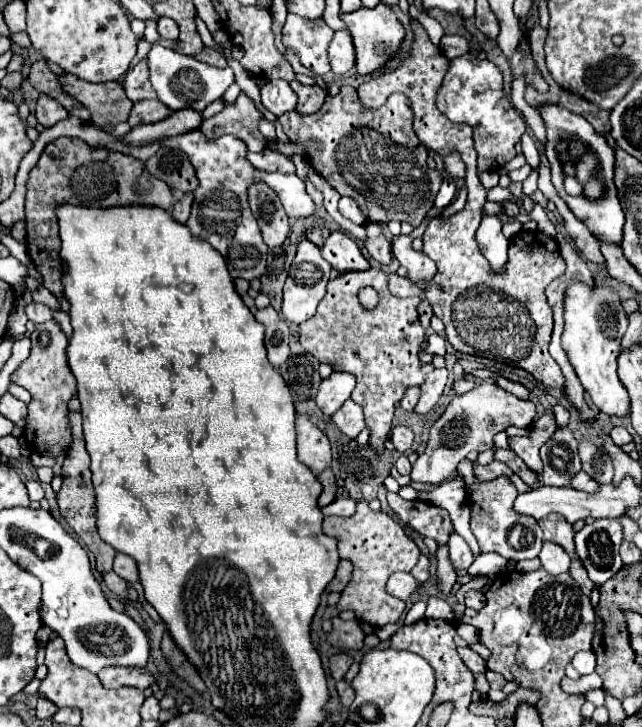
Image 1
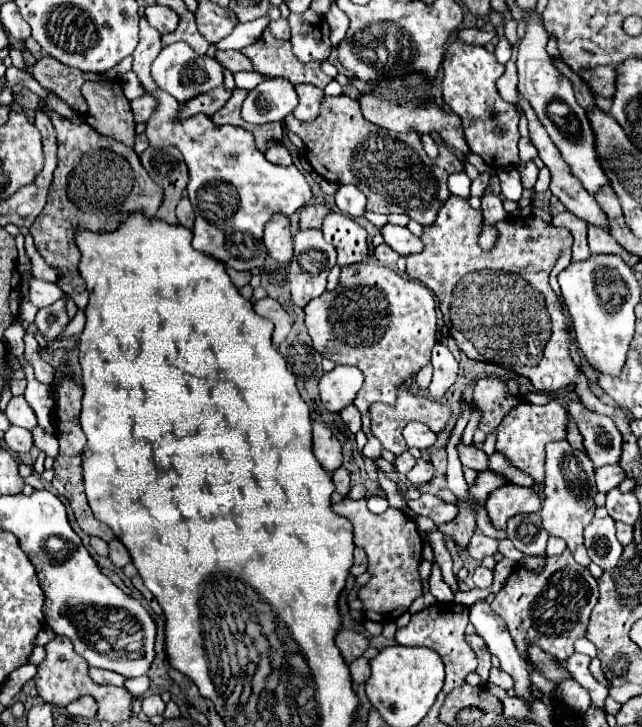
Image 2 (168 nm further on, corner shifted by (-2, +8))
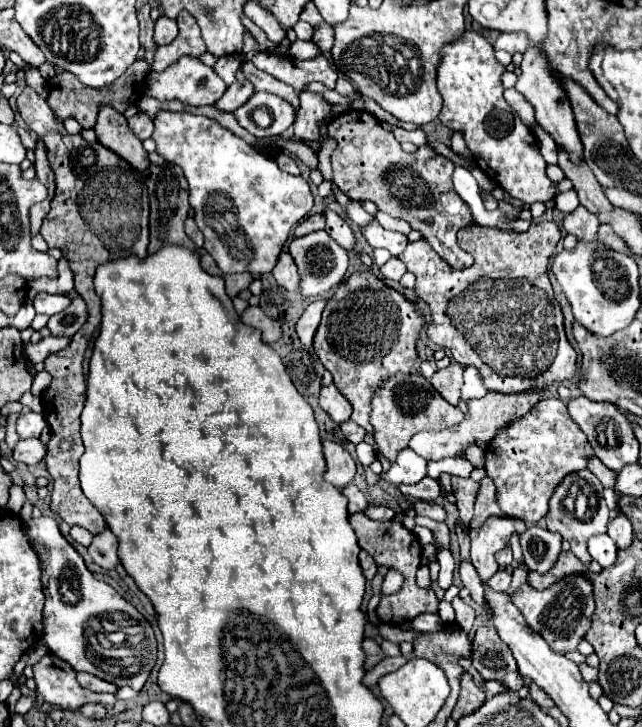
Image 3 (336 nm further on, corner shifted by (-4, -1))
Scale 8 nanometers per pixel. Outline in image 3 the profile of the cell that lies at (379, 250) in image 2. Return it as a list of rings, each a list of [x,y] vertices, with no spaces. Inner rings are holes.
[[[392,257],[390,261],[386,261],[386,263],[380,267],[380,273],[382,273],[382,277],[386,277],[386,279],[398,281],[398,279],[406,273],[406,265],[404,265],[400,259]]]

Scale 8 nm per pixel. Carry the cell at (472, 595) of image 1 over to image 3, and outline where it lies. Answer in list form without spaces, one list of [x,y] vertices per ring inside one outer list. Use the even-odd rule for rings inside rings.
[[[500,569],[498,573],[494,573],[494,575],[486,581],[486,587],[494,589],[494,591],[506,591],[506,589],[510,587],[510,575],[508,575],[504,569]]]

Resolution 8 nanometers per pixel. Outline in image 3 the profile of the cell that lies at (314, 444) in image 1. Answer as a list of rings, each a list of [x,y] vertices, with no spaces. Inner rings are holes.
[[[324,441],[322,445],[324,445],[324,457],[326,457],[324,479],[328,483],[332,483],[336,489],[342,489],[344,485],[348,485],[354,479],[356,463],[354,463],[352,455],[338,443]]]

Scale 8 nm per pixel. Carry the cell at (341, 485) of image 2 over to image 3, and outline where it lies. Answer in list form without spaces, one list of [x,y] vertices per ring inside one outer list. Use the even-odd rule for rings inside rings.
[[[354,483],[346,485],[346,487],[342,489],[342,493],[344,493],[344,497],[348,499],[348,513],[350,513],[350,515],[352,515],[352,513],[358,513],[358,511],[364,511],[364,509],[368,507],[368,501],[366,501],[364,493],[362,493]]]

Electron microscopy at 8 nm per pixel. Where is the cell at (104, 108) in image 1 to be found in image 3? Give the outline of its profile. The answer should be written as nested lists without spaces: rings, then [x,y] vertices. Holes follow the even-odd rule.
[[[112,105],[100,107],[94,131],[96,131],[98,143],[102,143],[110,151],[118,153],[134,169],[144,171],[150,165],[148,153],[142,149],[142,141],[128,129],[126,117],[122,113],[118,113]]]

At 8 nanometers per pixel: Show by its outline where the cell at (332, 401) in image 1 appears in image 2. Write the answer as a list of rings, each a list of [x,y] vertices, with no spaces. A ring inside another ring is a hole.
[[[336,366],[320,378],[320,400],[330,412],[340,412],[354,402],[362,382],[364,376],[356,366]]]

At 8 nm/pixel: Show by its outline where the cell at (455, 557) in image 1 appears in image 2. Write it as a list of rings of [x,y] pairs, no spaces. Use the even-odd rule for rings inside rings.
[[[476,532],[468,544],[468,552],[474,560],[482,560],[484,556],[492,556],[498,552],[498,540]]]

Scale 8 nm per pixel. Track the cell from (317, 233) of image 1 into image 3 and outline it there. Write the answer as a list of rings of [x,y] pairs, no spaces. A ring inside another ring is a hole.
[[[310,215],[306,221],[302,221],[296,229],[294,229],[294,235],[296,237],[302,237],[302,235],[308,235],[308,233],[314,233],[314,231],[320,231],[324,229],[324,215]]]

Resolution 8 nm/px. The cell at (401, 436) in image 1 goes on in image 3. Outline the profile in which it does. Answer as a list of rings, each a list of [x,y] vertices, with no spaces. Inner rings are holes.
[[[536,391],[524,393],[524,395],[504,395],[504,393],[488,393],[484,399],[472,399],[468,403],[468,415],[464,417],[464,421],[460,425],[456,425],[454,429],[444,429],[444,431],[424,431],[424,433],[416,433],[408,447],[418,453],[424,459],[444,459],[444,457],[454,457],[456,453],[464,451],[470,443],[474,445],[484,445],[490,443],[490,439],[496,435],[496,429],[508,425],[510,421],[522,417],[526,411],[530,411],[530,407],[534,407],[534,403],[540,401],[540,395]]]

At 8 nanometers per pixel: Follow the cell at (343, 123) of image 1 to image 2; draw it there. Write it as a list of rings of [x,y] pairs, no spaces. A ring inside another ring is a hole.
[[[326,96],[320,116],[314,122],[300,122],[288,116],[286,126],[304,142],[312,168],[334,184],[354,184],[368,198],[368,210],[380,214],[406,214],[422,226],[432,226],[440,206],[450,198],[448,176],[464,170],[462,160],[442,142],[440,158],[430,158],[416,132],[392,134],[364,120],[358,100],[350,96]]]

